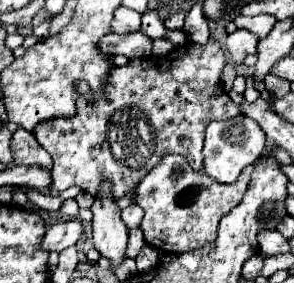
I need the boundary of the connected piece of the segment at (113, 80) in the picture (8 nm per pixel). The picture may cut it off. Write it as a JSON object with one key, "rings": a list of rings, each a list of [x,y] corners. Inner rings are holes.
{"rings":[[[209,40],[205,46],[187,42],[185,46],[173,48],[167,56],[151,56],[139,62],[131,60],[127,66],[113,68],[111,78],[107,82],[107,94],[103,98],[79,98],[75,118],[53,118],[53,122],[45,122],[35,128],[37,142],[51,154],[53,158],[53,182],[51,188],[63,192],[71,186],[79,186],[83,192],[97,196],[99,186],[109,182],[111,194],[115,200],[131,194],[131,204],[137,204],[135,190],[139,182],[147,176],[153,166],[169,156],[181,154],[187,158],[189,166],[197,172],[203,168],[203,132],[213,120],[229,120],[239,114],[239,108],[229,98],[229,94],[221,88],[219,76],[225,66],[225,54],[219,42]]]}

